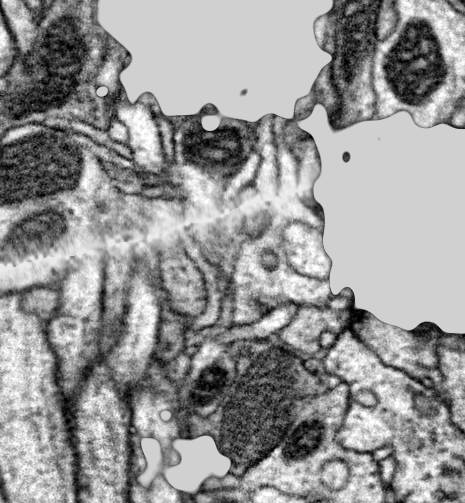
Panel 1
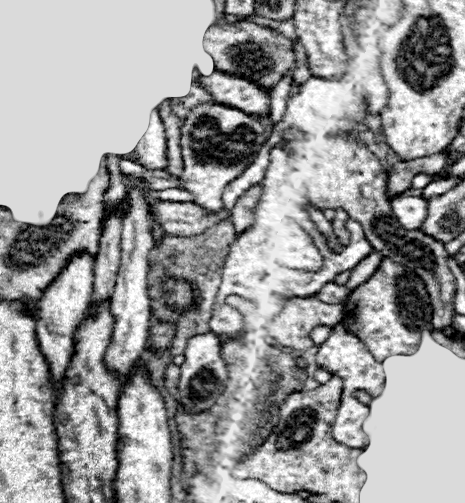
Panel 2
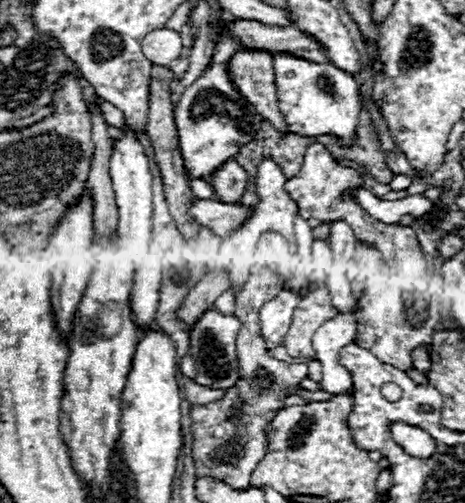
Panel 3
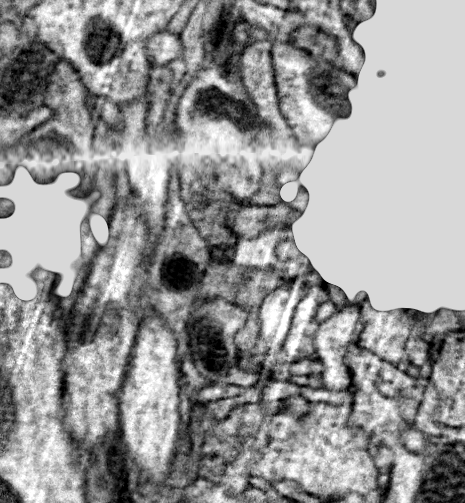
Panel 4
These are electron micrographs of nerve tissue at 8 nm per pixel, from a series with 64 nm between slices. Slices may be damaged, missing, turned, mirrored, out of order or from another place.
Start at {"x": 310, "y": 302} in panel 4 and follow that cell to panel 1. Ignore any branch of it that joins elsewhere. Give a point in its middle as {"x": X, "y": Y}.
{"x": 305, "y": 332}

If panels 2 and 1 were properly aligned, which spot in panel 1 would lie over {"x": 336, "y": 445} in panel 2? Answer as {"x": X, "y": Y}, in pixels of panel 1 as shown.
{"x": 344, "y": 450}

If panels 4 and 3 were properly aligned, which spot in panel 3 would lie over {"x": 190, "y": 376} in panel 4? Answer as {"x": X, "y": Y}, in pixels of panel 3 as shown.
{"x": 190, "y": 377}

